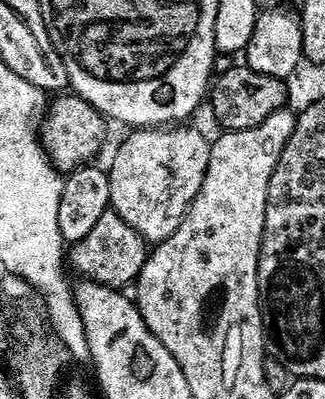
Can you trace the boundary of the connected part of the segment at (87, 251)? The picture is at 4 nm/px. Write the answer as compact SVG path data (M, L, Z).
M109 210L106 214L102 214L98 226L94 226L94 230L90 230L90 234L86 234L82 242L75 244L71 252L72 268L80 278L107 288L124 290L127 289L127 284L129 287L139 280L140 272L150 255L150 248L117 212Z

